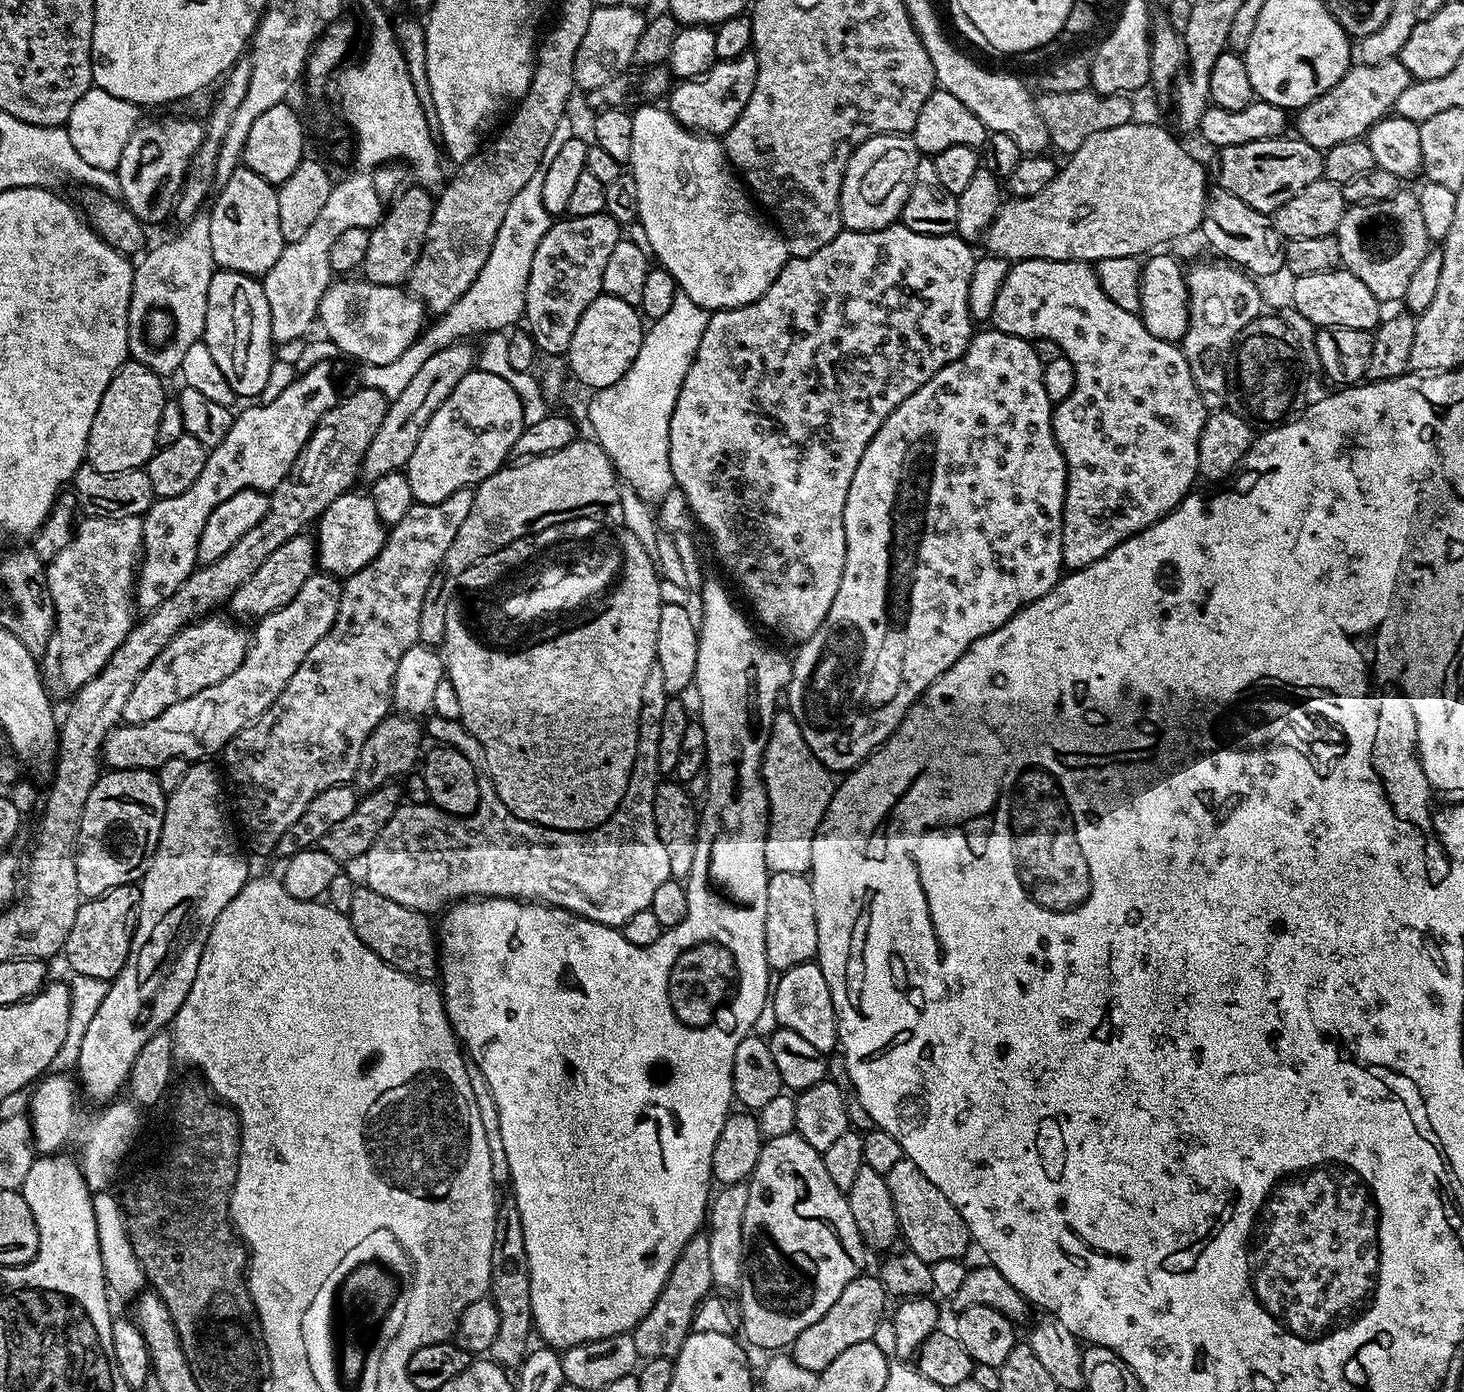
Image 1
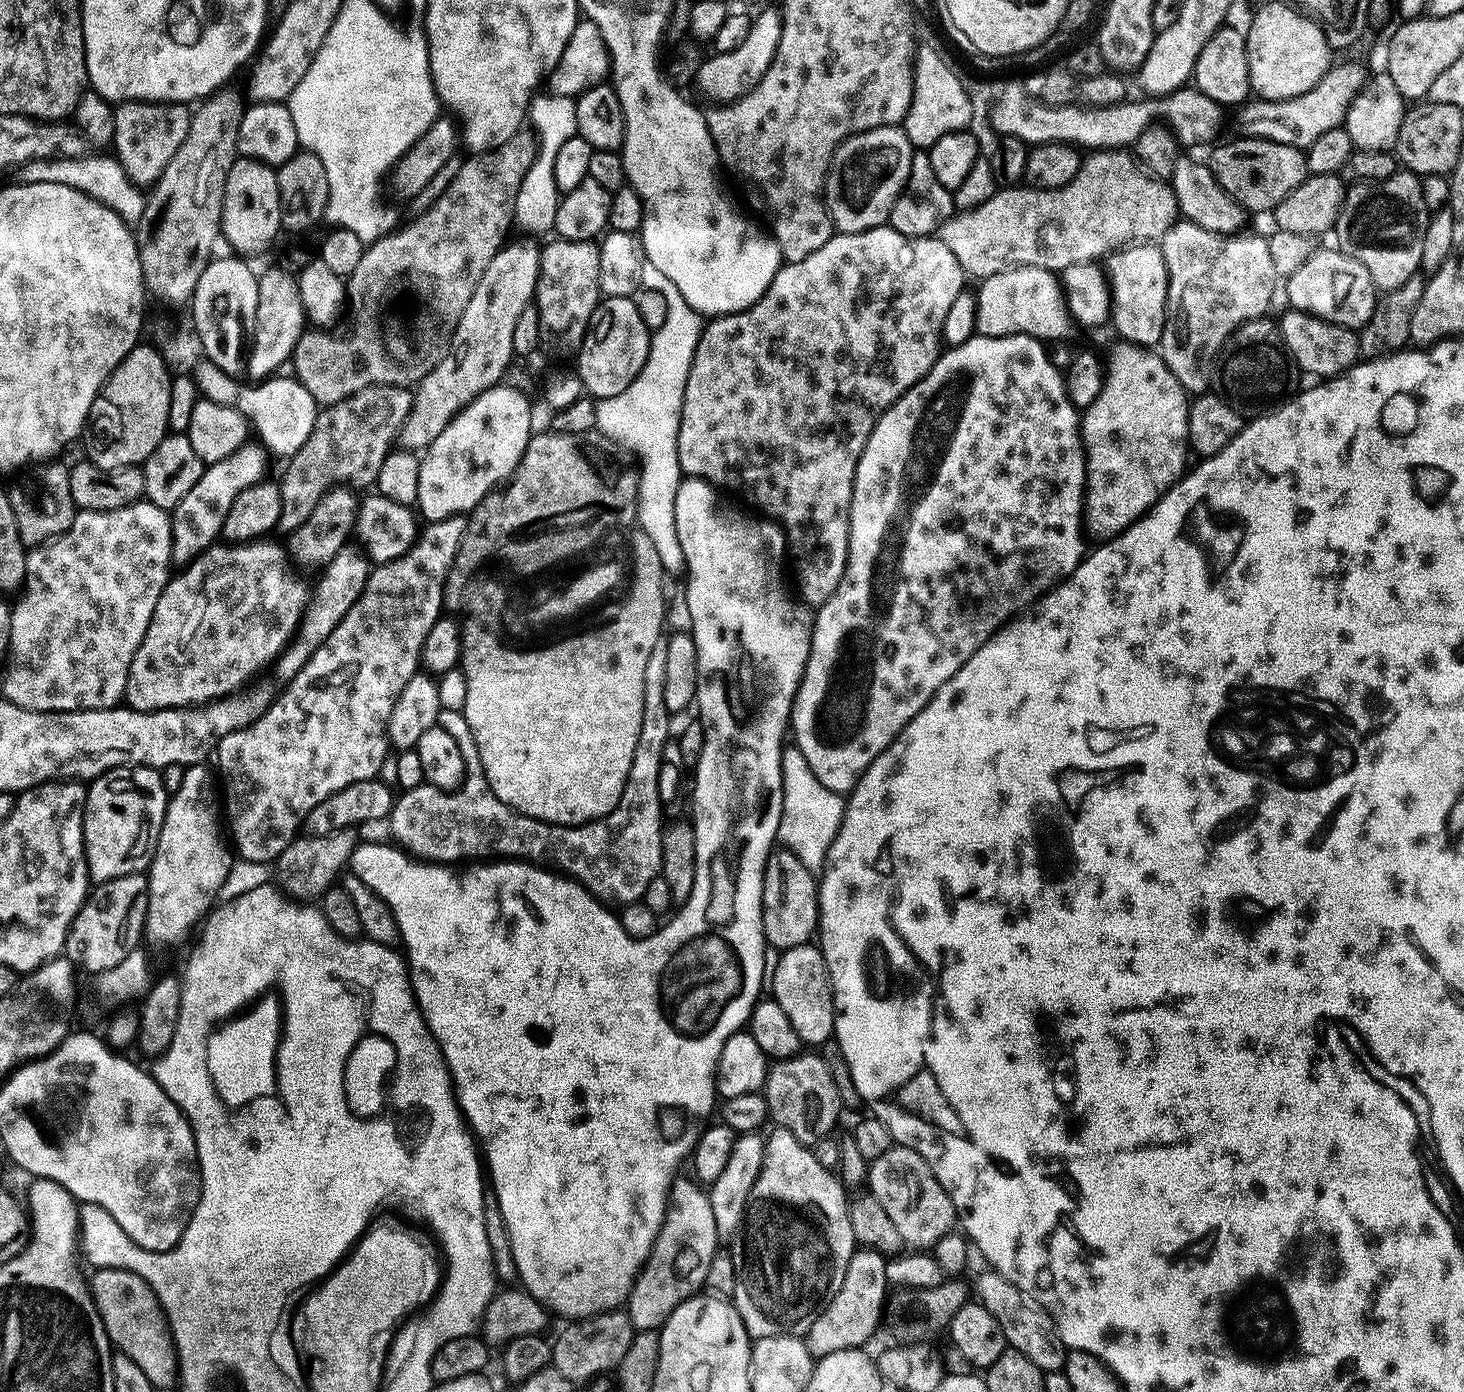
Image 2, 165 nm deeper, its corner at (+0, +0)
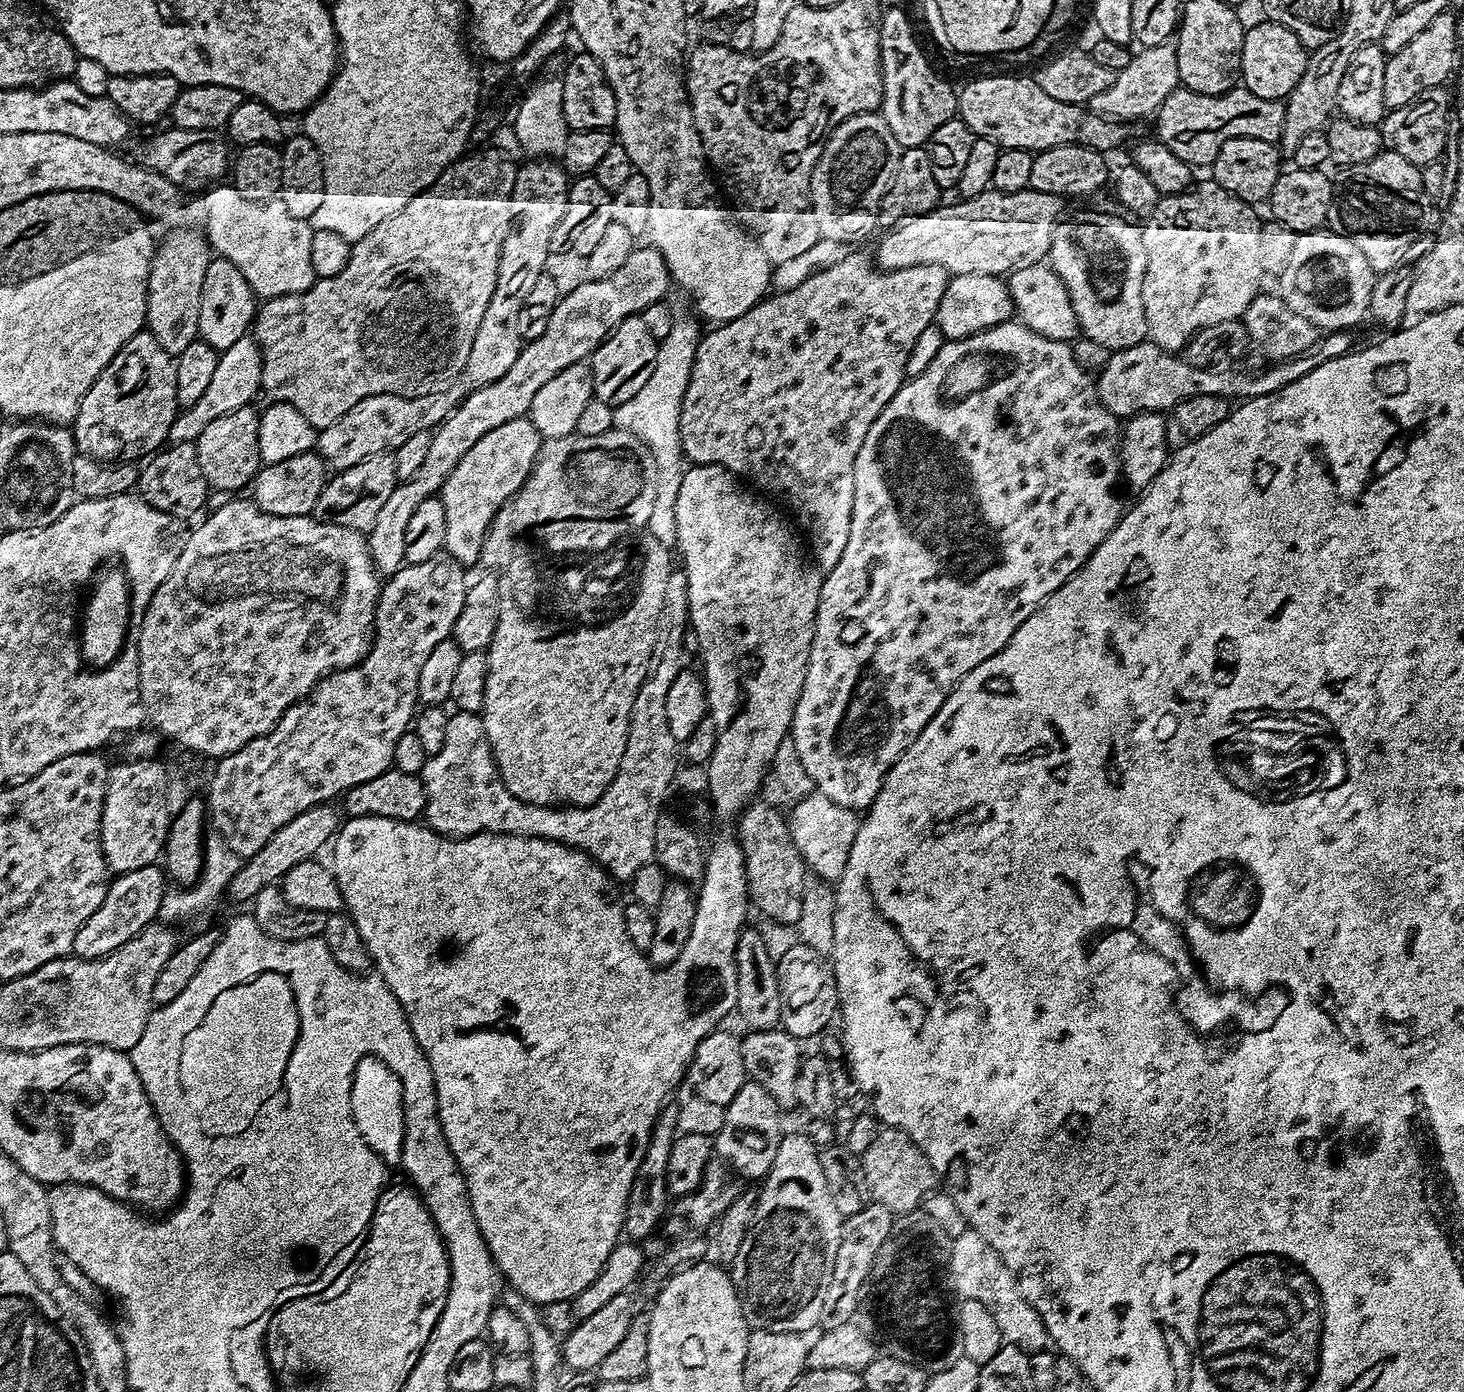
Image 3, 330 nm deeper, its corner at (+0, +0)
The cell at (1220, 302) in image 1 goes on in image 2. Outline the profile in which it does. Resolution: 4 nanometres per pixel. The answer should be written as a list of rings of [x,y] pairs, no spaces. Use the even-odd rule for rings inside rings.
[[[1180,218],[1176,223],[1170,226],[1170,230],[1166,230],[1166,234],[1161,236],[1158,243],[1162,250],[1162,258],[1166,262],[1166,270],[1168,271],[1168,301],[1166,302],[1166,314],[1164,315],[1164,329],[1162,330],[1162,338],[1158,345],[1158,351],[1161,358],[1166,362],[1166,366],[1174,374],[1174,378],[1178,378],[1178,382],[1184,387],[1185,392],[1189,394],[1204,394],[1210,388],[1210,365],[1213,360],[1220,355],[1220,347],[1232,337],[1240,325],[1248,320],[1259,320],[1265,315],[1264,312],[1272,304],[1272,295],[1276,292],[1276,284],[1278,278],[1274,274],[1274,261],[1270,259],[1270,246],[1267,239],[1260,236],[1242,236],[1243,234],[1225,234],[1223,232],[1211,232],[1210,230],[1202,230],[1202,226],[1192,224],[1189,220]]]

